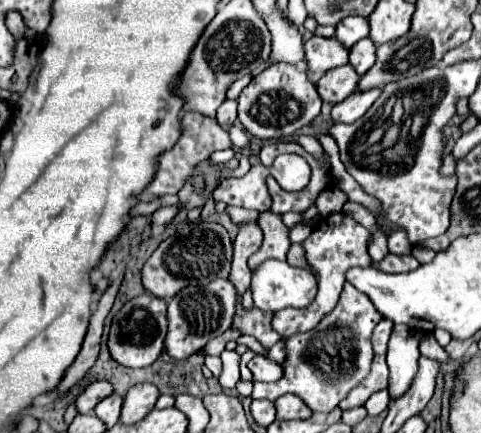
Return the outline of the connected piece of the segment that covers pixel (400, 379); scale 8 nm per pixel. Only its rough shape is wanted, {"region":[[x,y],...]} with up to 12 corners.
{"region":[[394,326],[388,342],[390,400],[410,390],[420,334]]}

